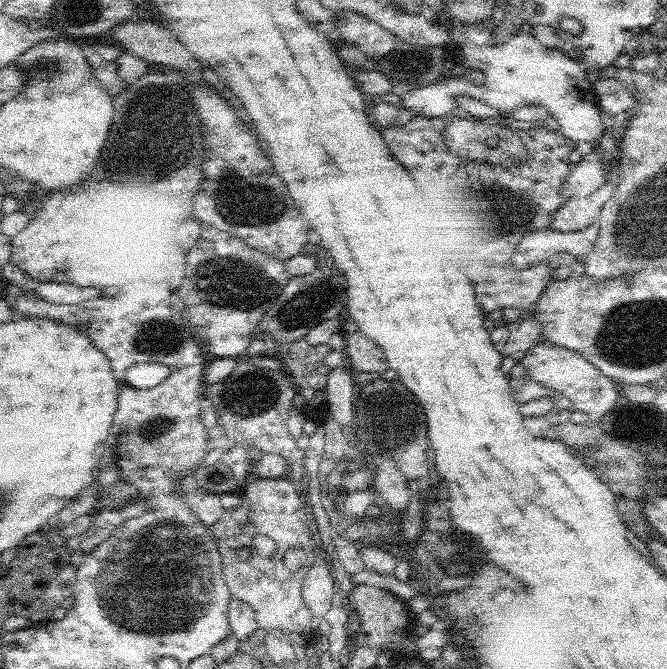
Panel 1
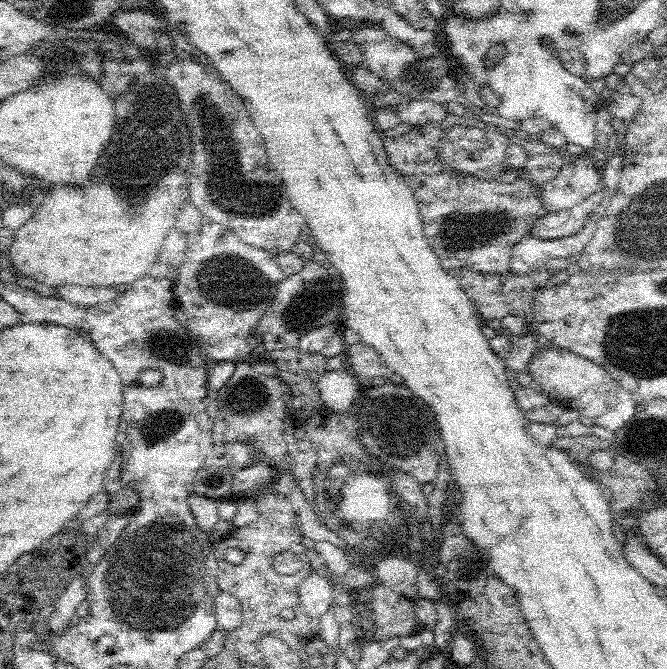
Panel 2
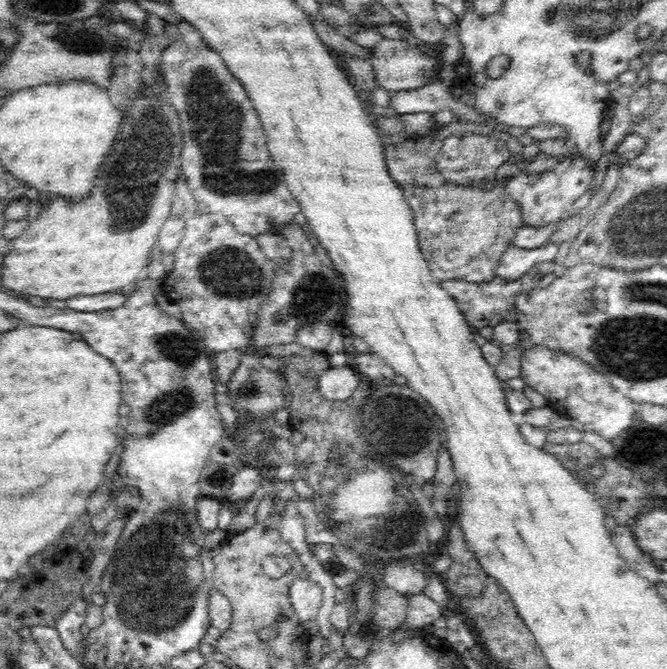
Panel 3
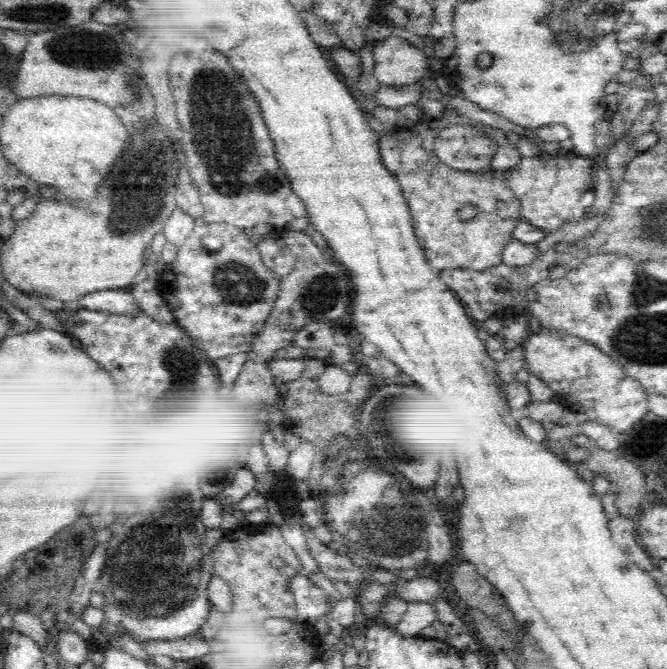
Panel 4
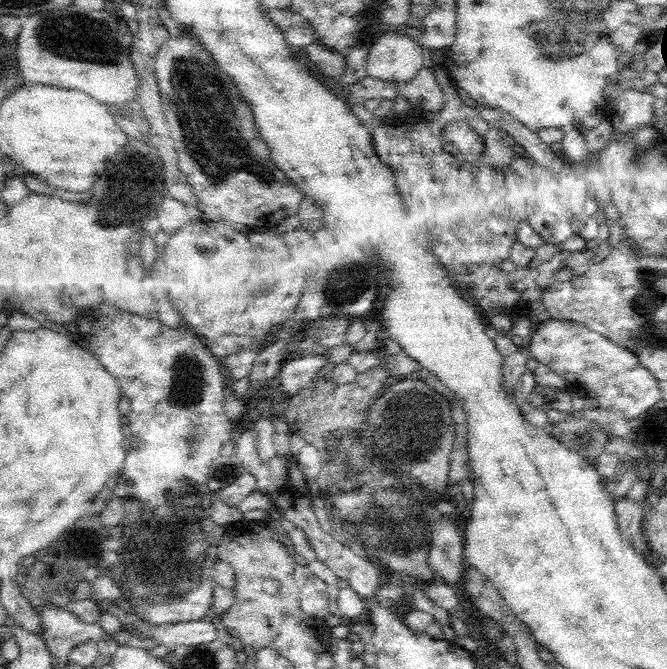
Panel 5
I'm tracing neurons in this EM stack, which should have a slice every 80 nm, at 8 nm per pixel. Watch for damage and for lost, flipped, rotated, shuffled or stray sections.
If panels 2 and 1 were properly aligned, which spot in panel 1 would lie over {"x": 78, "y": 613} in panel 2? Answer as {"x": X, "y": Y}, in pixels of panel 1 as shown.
{"x": 67, "y": 610}

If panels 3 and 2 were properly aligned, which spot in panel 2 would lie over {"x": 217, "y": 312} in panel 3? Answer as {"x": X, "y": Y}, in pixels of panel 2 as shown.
{"x": 220, "y": 320}

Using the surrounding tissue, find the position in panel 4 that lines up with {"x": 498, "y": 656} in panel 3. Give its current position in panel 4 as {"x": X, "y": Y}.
{"x": 499, "y": 660}

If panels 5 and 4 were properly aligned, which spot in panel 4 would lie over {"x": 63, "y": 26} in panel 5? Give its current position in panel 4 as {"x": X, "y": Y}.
{"x": 75, "y": 40}

